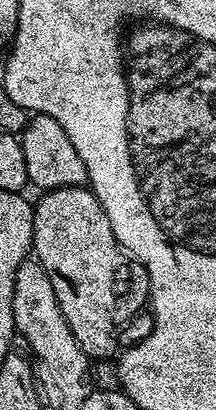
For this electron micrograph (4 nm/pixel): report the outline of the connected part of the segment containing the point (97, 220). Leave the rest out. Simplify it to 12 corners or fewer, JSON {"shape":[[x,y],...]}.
{"shape":[[93,189],[45,190],[33,256],[91,359],[150,277],[118,244]]}

